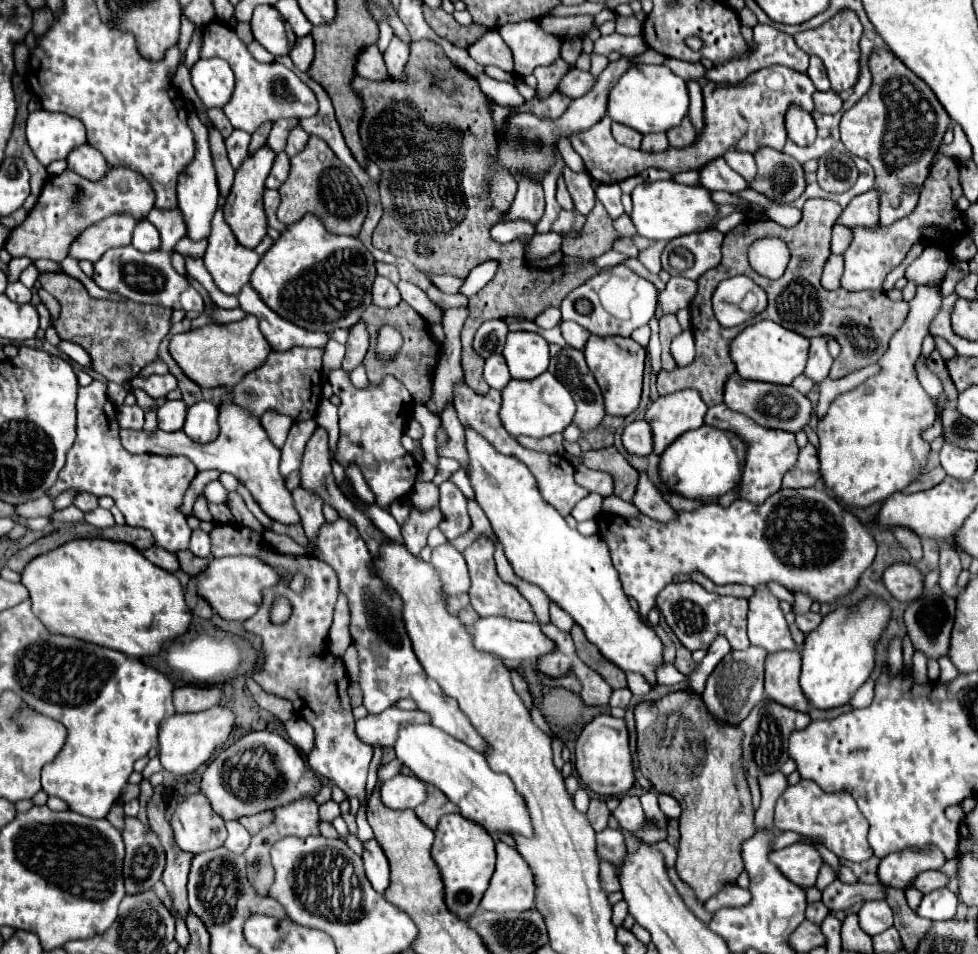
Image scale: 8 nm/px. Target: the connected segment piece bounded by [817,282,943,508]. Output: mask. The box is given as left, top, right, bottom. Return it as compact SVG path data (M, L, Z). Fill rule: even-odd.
M941 282L917 286L915 298L909 300L905 324L893 334L889 350L879 360L883 370L857 388L837 396L829 412L819 420L821 478L841 506L873 506L907 488L927 466L931 446L921 434L933 426L935 402L921 388L913 364L920 356L929 324L939 314L941 304Z

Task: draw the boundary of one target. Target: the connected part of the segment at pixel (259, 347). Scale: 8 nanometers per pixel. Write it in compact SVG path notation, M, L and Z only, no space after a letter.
M247 314L239 322L229 324L207 324L197 330L189 330L185 334L177 334L171 338L169 344L171 356L177 360L177 364L183 368L183 372L195 380L203 388L213 386L227 386L233 388L243 380L245 374L253 372L263 364L271 352L269 342L259 330L259 320L255 316Z

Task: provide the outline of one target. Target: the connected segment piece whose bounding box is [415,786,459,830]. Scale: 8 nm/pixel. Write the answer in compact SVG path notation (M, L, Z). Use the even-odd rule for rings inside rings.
M429 786L427 792L429 792L427 800L415 810L415 814L421 818L421 822L425 822L429 828L435 830L441 816L459 812L459 808L455 808L455 804L451 804L451 802L443 796L443 792L439 792L435 786Z

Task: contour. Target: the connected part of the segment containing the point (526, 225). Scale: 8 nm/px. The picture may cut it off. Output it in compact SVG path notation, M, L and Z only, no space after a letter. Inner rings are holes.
M517 220L507 223L498 223L491 229L491 236L497 242L505 244L521 235L532 236L535 233L534 227L527 221Z

